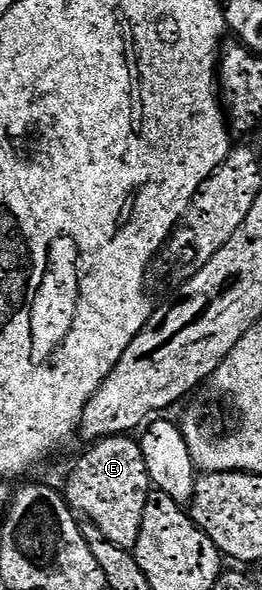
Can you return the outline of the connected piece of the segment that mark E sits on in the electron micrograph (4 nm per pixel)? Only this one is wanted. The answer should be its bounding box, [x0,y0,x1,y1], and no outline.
[64,435,147,547]

